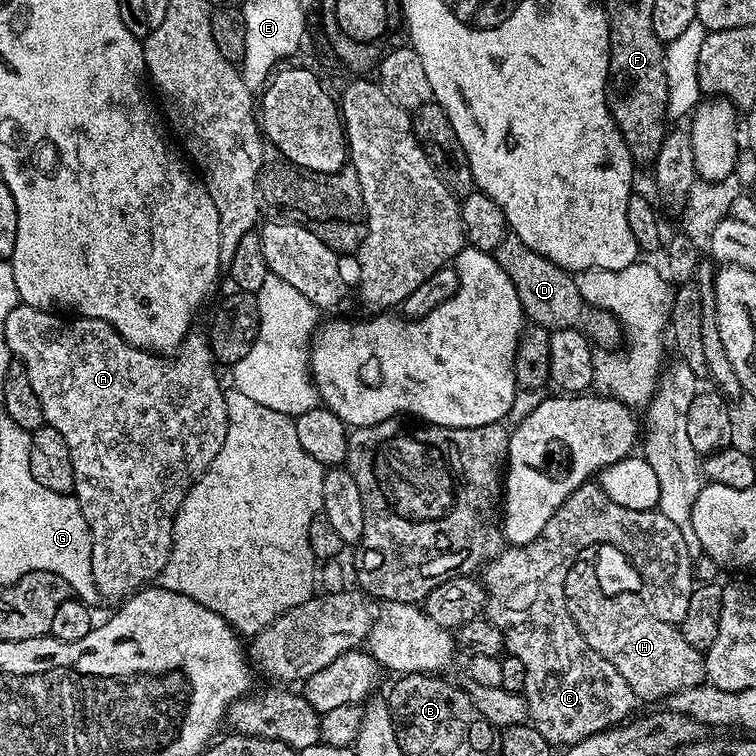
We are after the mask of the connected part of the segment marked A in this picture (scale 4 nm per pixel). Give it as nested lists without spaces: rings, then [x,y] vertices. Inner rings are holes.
[[[22,303],[14,310],[10,310],[10,315],[6,318],[6,326],[2,329],[2,338],[6,342],[6,346],[12,351],[13,357],[24,365],[24,372],[28,376],[30,386],[34,386],[34,394],[42,406],[45,425],[58,430],[58,434],[62,434],[62,438],[66,438],[66,446],[70,446],[70,458],[76,475],[74,495],[76,501],[80,503],[80,509],[86,518],[88,527],[92,529],[92,573],[97,593],[101,597],[127,597],[145,587],[149,582],[155,581],[159,577],[160,571],[169,567],[168,555],[172,549],[172,523],[176,512],[182,506],[184,495],[188,493],[192,483],[208,469],[210,462],[214,462],[218,450],[222,450],[222,442],[226,442],[228,415],[224,401],[225,389],[220,388],[220,380],[216,377],[217,365],[214,363],[212,345],[209,344],[207,335],[203,331],[201,333],[196,331],[189,331],[188,337],[185,338],[175,355],[157,354],[143,348],[133,348],[131,344],[127,344],[122,339],[116,329],[101,320],[65,318],[63,315],[49,312],[43,308],[35,308]]]

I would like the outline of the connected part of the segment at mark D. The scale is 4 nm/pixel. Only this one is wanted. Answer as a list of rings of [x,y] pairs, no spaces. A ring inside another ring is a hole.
[[[509,234],[498,246],[494,253],[498,266],[506,270],[506,278],[514,282],[514,290],[518,290],[520,305],[525,317],[531,323],[549,330],[558,328],[583,329],[584,319],[588,316],[588,328],[586,335],[593,345],[600,350],[616,350],[621,347],[622,329],[611,312],[601,312],[599,308],[590,307],[582,298],[582,294],[576,285],[576,277],[567,272],[565,268],[559,268],[550,258],[542,258],[522,238]]]

